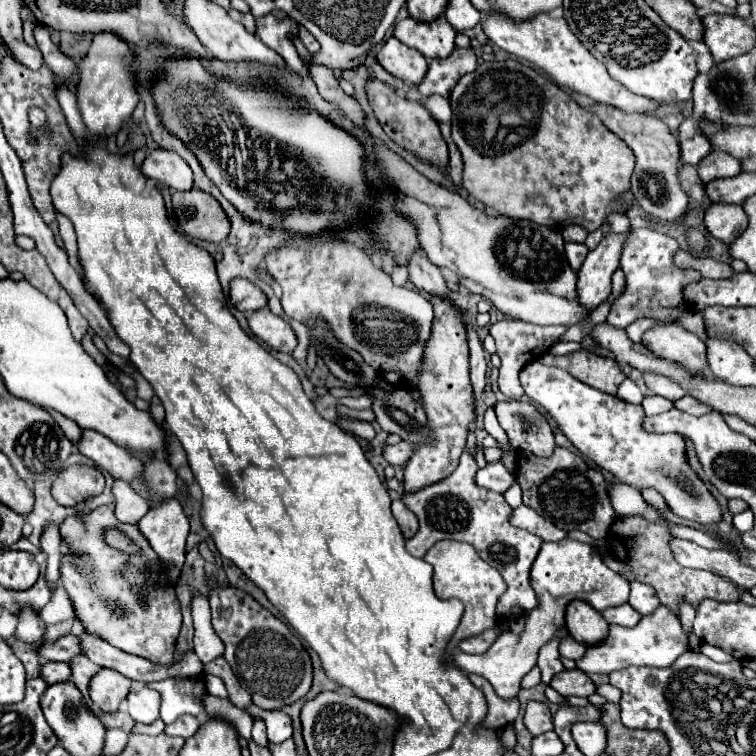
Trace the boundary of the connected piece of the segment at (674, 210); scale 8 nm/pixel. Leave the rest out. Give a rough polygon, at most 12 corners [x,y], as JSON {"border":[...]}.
{"border":[[594,112],[634,150],[632,192],[670,222],[688,206],[676,136],[658,118]]}

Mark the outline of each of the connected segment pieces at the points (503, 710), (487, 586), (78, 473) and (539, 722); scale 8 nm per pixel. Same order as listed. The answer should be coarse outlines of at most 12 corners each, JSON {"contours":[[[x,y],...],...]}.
{"contours":[[[484,676],[470,682],[488,700],[486,726],[504,728],[520,712],[520,700],[502,700]],[[440,540],[434,566],[438,598],[466,606],[448,652],[496,626],[506,584],[470,544]],[[68,466],[52,484],[62,506],[104,490],[96,466]],[[528,702],[524,724],[532,736],[552,730],[544,702]]]}

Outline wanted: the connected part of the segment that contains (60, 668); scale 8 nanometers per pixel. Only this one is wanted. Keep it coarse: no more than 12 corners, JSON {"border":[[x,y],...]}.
{"border":[[64,662],[40,666],[40,678],[46,684],[68,680],[70,666]]}

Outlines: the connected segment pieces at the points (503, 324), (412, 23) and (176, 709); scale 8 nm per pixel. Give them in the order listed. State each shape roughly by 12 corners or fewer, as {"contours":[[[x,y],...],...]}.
{"contours":[[[514,318],[490,326],[502,360],[498,388],[522,398],[520,370],[556,344],[566,326]],[[446,18],[400,20],[394,36],[428,60],[448,58],[456,30]],[[202,674],[150,682],[162,696],[160,718],[204,718]]]}

